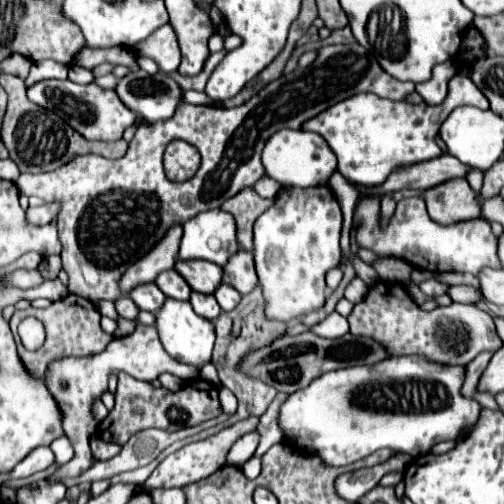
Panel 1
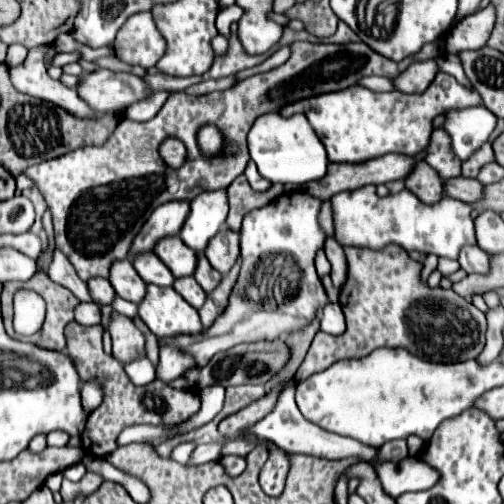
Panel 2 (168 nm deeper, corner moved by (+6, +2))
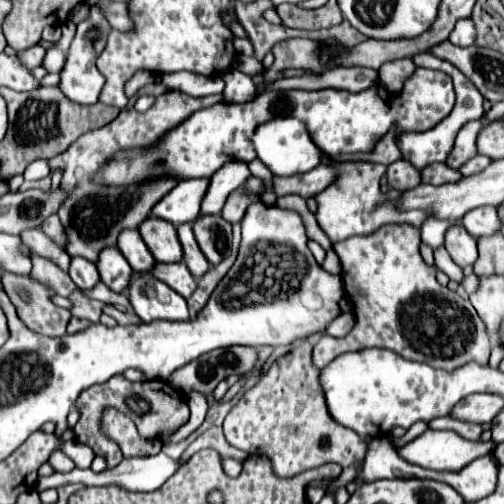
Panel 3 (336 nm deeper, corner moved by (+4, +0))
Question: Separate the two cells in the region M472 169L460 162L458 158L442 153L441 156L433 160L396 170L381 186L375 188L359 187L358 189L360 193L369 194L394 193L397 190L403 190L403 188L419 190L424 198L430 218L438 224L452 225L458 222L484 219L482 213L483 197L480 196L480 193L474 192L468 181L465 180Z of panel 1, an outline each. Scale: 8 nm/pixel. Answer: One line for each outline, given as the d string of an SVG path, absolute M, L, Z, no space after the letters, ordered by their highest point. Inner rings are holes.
M442 153L441 156L433 160L396 170L381 186L375 188L359 187L358 189L360 193L382 194L394 193L397 190L403 190L403 188L413 188L423 194L429 188L439 186L449 180L466 178L472 169L460 162L458 158Z
M455 178L429 188L422 194L428 215L438 224L484 219L483 197L474 192L465 178Z

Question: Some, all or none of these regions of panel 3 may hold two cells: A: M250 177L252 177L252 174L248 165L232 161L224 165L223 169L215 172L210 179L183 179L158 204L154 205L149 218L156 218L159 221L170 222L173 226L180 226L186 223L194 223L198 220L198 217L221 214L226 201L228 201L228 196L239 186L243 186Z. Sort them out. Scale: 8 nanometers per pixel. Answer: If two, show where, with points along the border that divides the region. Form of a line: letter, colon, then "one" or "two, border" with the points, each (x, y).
A: two, border (209, 179), (204, 195), (200, 200), (199, 216)

